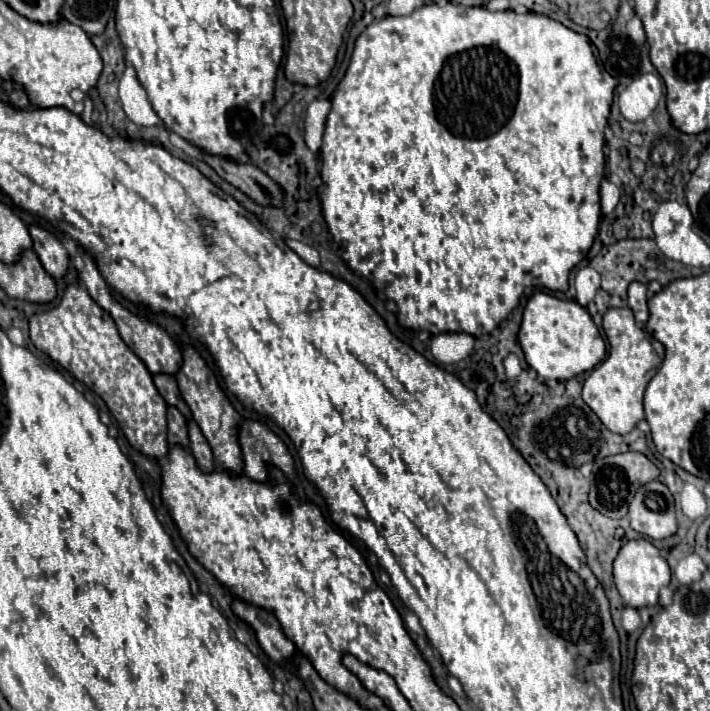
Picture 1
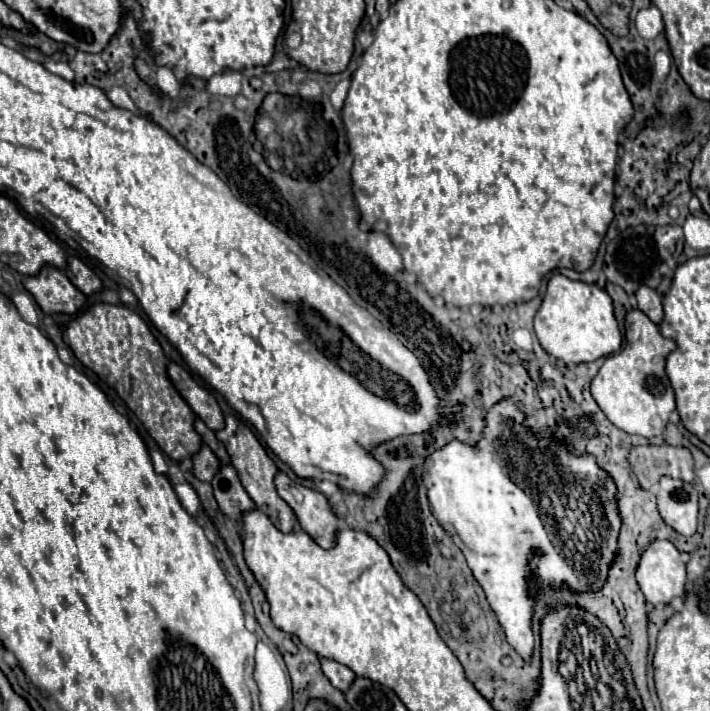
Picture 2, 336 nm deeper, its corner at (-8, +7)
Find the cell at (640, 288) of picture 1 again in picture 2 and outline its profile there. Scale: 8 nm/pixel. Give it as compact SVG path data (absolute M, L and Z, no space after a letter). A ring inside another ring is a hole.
M642 285L642 289L636 291L636 299L638 299L638 309L644 311L658 325L662 321L662 299L660 299L660 295L654 289Z

